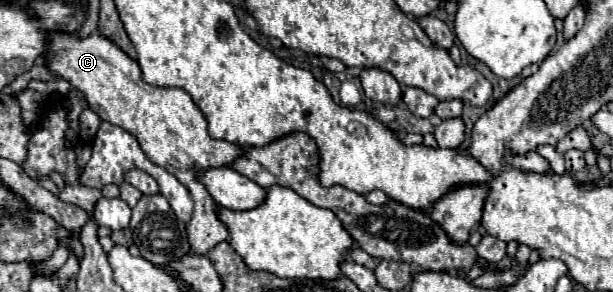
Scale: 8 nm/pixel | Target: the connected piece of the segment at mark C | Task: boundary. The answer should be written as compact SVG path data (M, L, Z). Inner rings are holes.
M54 33L50 35L50 53L46 57L50 71L82 91L88 107L102 121L110 121L132 133L152 163L164 167L188 187L194 199L194 215L186 227L190 251L196 255L208 255L218 243L228 241L230 235L216 215L216 203L204 185L196 181L196 173L210 167L230 165L242 151L238 145L208 135L206 119L192 97L184 89L156 87L142 81L138 63L102 35L78 39L76 35Z

